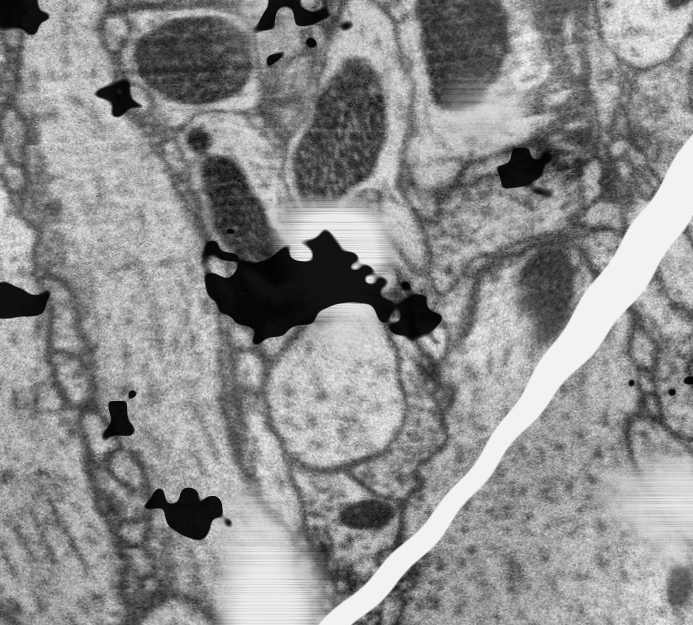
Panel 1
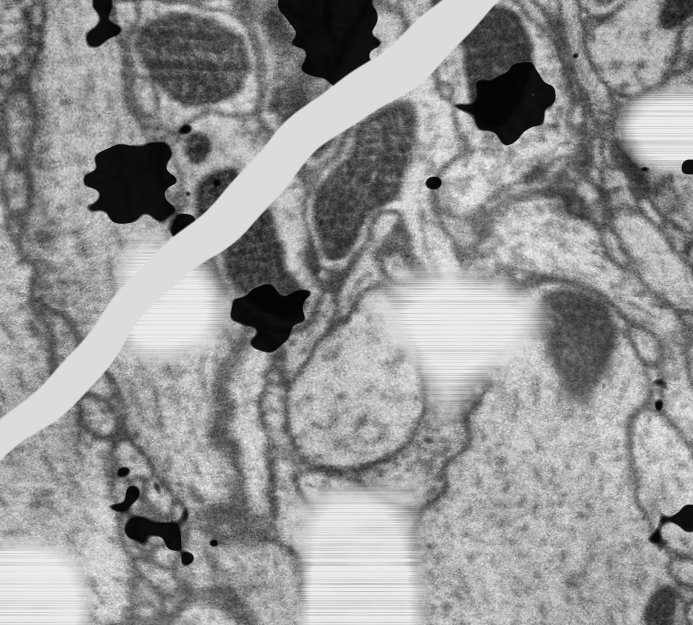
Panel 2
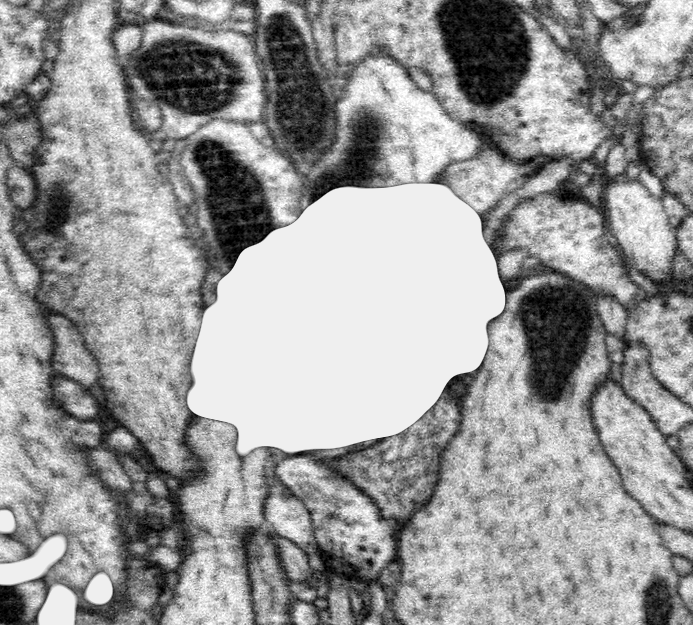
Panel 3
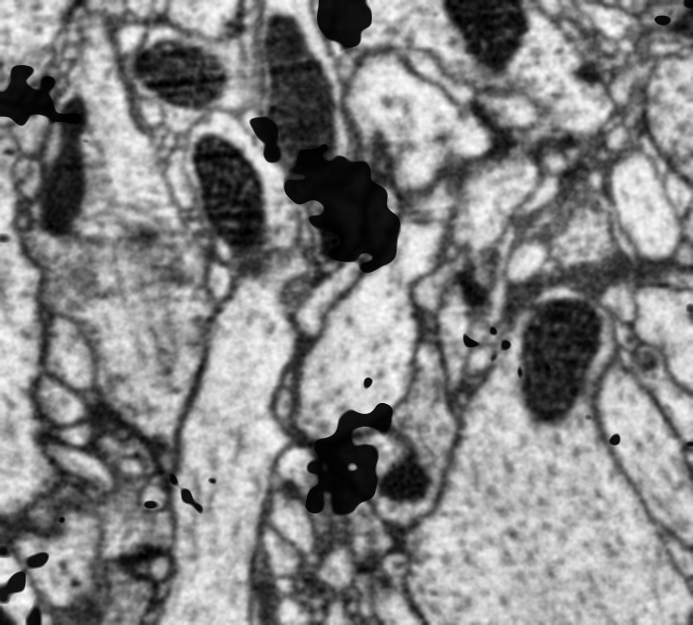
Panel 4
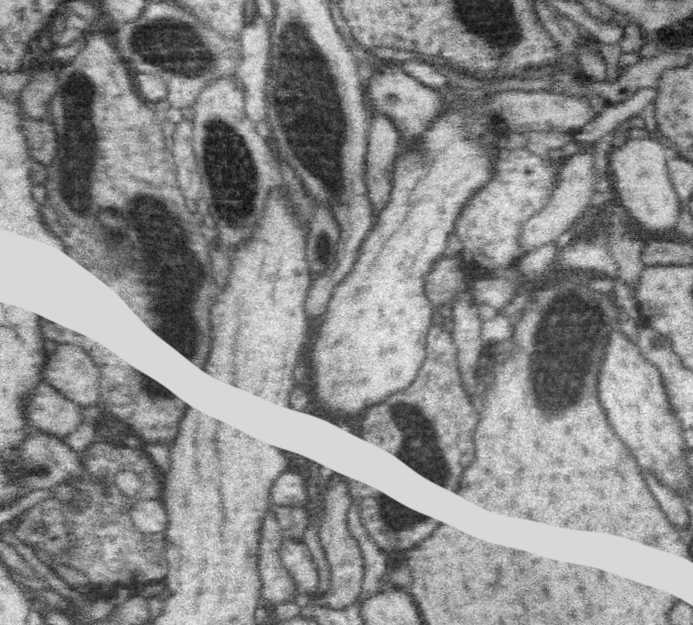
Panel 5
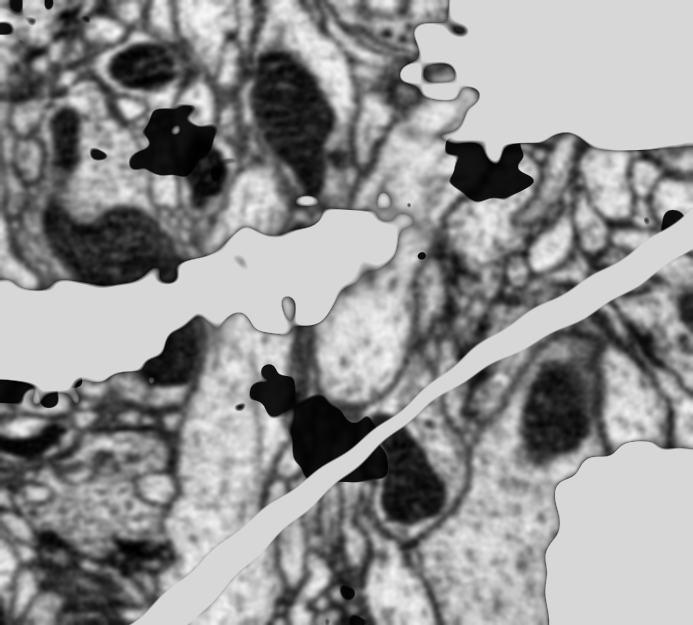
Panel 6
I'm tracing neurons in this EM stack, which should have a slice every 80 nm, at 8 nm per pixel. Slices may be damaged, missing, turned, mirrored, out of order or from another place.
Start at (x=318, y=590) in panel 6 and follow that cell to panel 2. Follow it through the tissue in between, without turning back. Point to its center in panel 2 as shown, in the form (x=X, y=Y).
(x=296, y=525)

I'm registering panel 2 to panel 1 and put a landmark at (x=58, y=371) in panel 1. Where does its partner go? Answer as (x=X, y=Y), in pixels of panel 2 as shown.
(x=90, y=411)

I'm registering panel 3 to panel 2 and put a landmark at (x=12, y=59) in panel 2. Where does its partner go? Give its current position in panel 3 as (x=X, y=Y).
(x=16, y=92)

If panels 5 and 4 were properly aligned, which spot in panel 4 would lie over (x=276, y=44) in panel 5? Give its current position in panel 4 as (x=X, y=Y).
(x=265, y=60)

